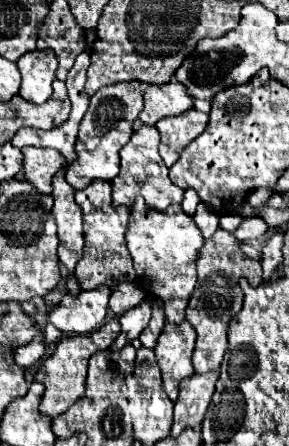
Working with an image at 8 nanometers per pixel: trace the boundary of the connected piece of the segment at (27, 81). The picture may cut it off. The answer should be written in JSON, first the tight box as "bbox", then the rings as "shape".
{"bbox":[16,49,57,103],"shape":[[[52,49],[32,51],[20,57],[16,63],[22,75],[20,95],[32,103],[44,103],[52,95],[52,83],[56,78],[57,57]]]}

